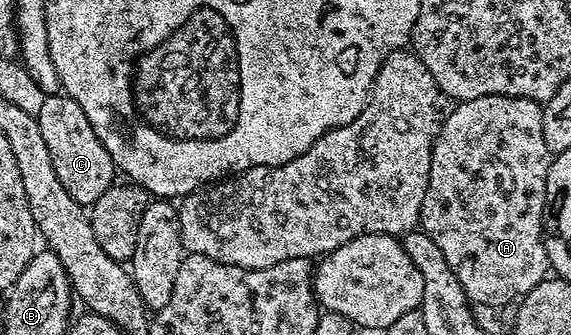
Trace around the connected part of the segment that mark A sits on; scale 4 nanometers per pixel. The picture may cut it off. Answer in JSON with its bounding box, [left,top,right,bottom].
[419,95,553,309]

